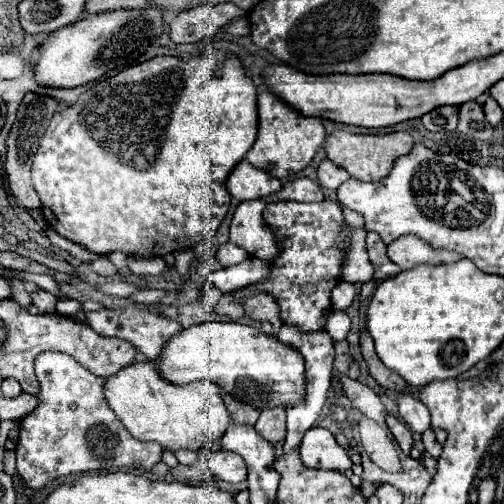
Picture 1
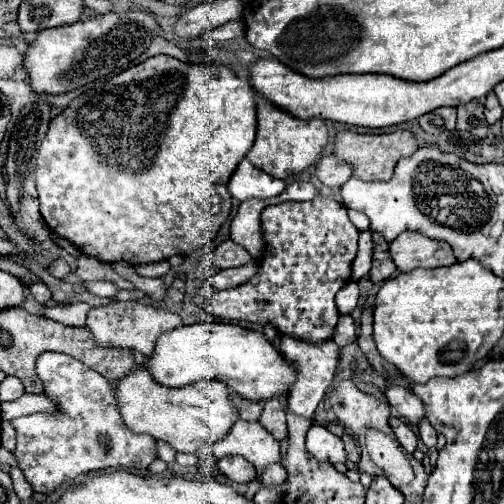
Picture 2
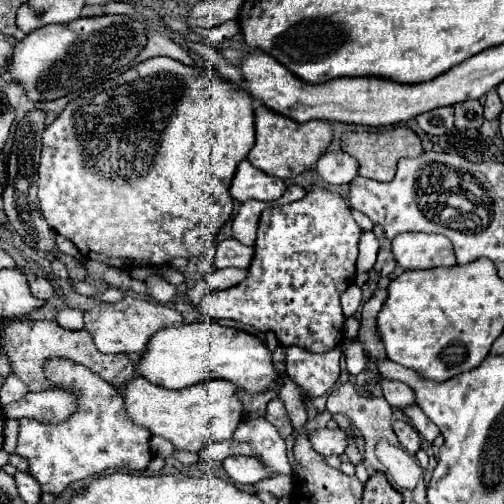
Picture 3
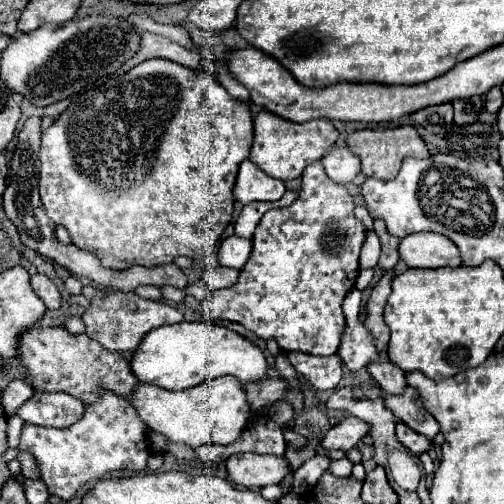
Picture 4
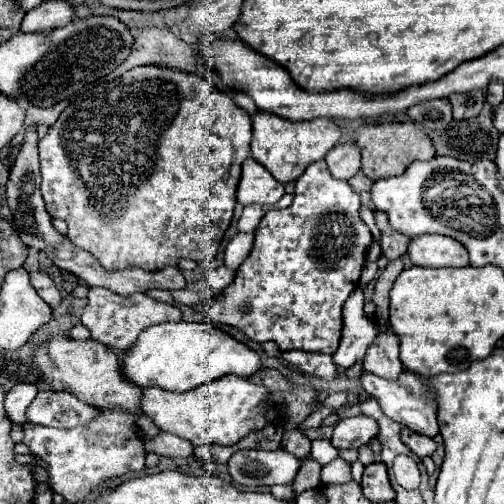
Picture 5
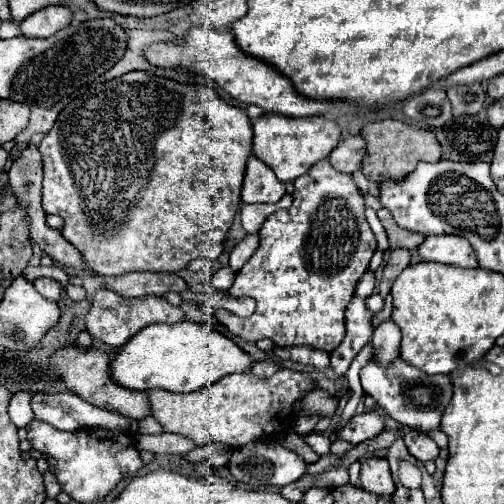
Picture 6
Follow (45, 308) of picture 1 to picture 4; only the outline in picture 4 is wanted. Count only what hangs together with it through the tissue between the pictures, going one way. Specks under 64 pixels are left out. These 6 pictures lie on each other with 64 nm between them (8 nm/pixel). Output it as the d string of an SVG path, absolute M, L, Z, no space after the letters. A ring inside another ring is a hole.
M34 274L30 278L30 284L32 284L32 290L40 296L40 300L50 308L50 310L56 310L60 306L60 294L54 286L54 282L50 278L46 278L44 274Z

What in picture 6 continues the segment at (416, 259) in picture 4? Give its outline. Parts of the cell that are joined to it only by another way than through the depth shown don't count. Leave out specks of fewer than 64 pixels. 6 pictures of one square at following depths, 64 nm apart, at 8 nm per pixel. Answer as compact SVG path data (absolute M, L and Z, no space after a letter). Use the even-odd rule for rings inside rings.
M428 236L416 248L420 260L450 264L460 268L476 268L476 256L472 246L462 236Z

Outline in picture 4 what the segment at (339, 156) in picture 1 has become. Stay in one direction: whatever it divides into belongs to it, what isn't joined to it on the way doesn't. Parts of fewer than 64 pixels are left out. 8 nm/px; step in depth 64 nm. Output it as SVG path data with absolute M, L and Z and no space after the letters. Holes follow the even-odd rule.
M398 126L398 128L378 128L378 130L360 130L348 136L346 146L362 160L362 174L378 180L396 178L400 164L406 156L426 158L428 148L414 126Z

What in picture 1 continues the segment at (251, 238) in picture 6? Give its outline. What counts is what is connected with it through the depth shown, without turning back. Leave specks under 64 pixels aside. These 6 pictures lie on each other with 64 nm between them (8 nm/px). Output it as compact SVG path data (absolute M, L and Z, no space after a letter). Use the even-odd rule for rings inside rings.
M226 242L224 246L220 246L220 250L218 250L218 262L220 262L222 266L240 264L240 262L244 262L246 258L248 258L248 254L244 252L244 248L234 246L234 244L230 244L230 242Z

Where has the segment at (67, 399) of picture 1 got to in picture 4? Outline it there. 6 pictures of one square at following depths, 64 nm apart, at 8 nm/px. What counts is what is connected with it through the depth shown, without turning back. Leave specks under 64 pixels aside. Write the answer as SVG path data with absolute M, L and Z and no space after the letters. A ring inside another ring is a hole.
M100 388L100 400L86 406L84 416L68 428L44 428L24 424L18 450L28 450L40 470L40 480L48 486L50 494L70 500L76 490L88 482L98 480L114 470L144 470L150 456L146 426L136 416L126 398Z

